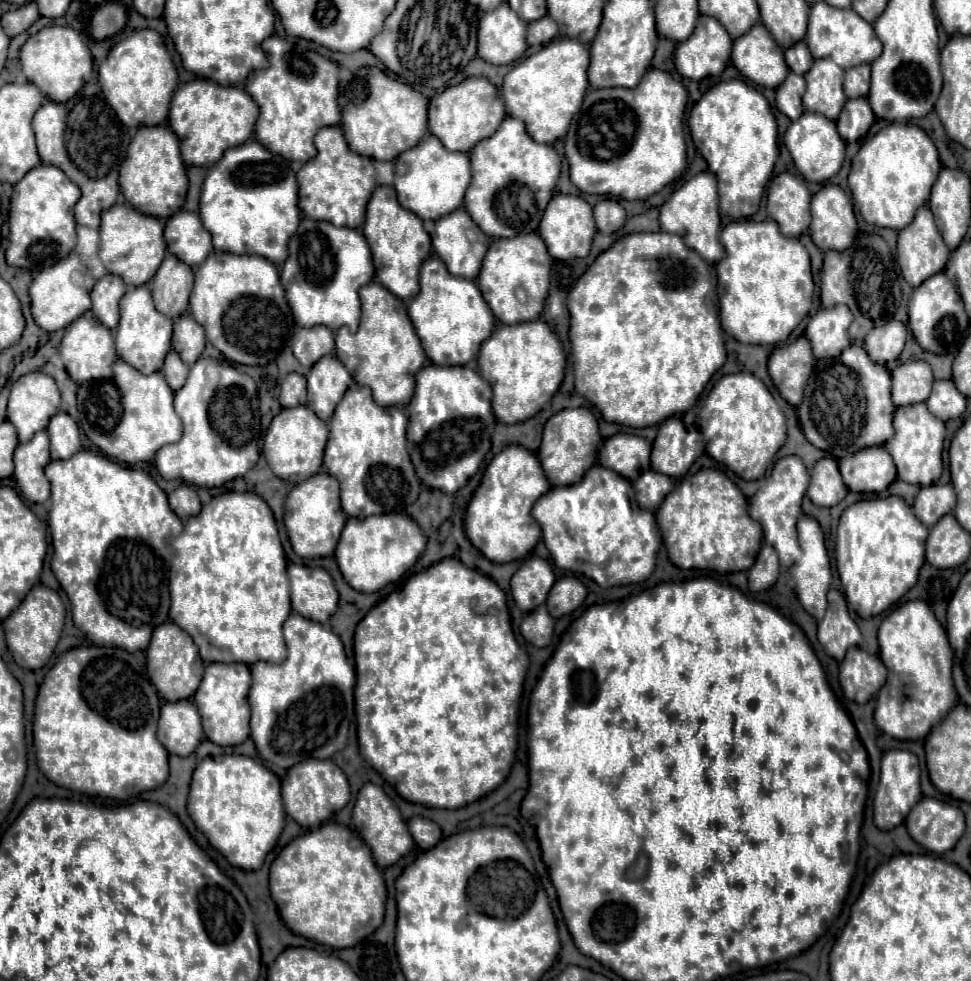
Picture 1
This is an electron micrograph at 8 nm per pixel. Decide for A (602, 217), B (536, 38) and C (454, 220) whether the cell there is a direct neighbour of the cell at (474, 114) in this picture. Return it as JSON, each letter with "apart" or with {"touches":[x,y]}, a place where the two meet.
{"A":"apart","B":"apart","C":"apart"}

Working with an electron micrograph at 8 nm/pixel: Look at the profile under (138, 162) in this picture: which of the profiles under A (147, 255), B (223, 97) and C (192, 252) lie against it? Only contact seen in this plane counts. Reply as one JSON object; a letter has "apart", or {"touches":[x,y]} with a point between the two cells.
{"A":{"touches":[142,212]},"B":{"touches":[179,143]},"C":{"touches":[172,214]}}

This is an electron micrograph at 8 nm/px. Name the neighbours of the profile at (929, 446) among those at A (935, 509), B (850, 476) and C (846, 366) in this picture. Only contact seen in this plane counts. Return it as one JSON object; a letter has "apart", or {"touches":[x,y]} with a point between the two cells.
{"A":{"touches":[928,485]},"B":{"touches":[892,460]},"C":{"touches":[892,427]}}

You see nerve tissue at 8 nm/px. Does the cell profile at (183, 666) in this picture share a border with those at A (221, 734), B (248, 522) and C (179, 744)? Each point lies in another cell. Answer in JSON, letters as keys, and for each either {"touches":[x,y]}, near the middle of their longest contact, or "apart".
{"A":{"touches":[200,680]},"B":{"touches":[191,638]},"C":{"touches":[176,700]}}

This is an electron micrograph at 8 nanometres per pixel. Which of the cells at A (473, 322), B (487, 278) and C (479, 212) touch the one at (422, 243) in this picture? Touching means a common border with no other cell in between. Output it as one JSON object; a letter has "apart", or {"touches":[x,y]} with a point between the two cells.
{"A":{"touches":[418,277]},"B":"apart","C":"apart"}

